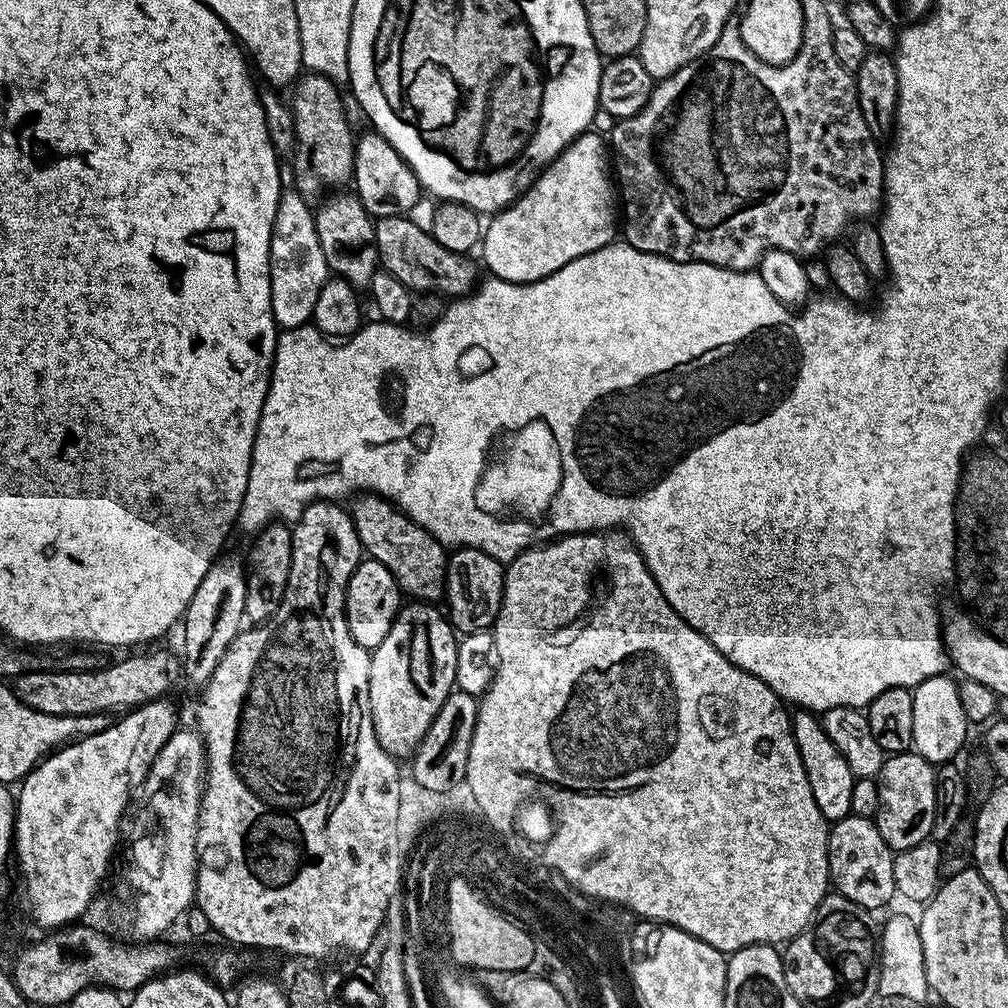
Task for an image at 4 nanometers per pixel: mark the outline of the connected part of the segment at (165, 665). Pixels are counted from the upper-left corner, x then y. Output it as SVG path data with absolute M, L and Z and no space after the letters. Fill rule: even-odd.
M156 648L153 652L140 650L137 656L116 660L113 664L97 666L91 670L33 670L15 677L14 691L17 698L34 711L48 715L112 714L115 708L128 710L148 704L169 695L168 691L182 676L182 660L179 655Z

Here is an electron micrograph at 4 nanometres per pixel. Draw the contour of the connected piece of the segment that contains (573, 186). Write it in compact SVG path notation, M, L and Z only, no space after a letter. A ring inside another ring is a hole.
M593 130L574 137L514 203L500 209L489 220L492 221L489 224L487 221L482 232L484 264L491 275L515 284L546 278L562 270L566 262L574 262L574 258L613 243L618 236L618 188L610 171L610 148L605 137Z

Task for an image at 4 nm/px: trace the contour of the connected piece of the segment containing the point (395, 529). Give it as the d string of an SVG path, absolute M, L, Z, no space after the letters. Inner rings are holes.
M360 494L351 501L350 515L356 526L361 549L371 559L382 562L396 580L401 593L420 602L436 602L445 595L444 575L448 573L445 545L418 526L390 500L375 494Z

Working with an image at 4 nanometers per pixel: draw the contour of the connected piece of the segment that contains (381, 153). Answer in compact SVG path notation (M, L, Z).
M375 132L359 135L356 142L353 185L364 209L373 219L407 215L408 211L422 198L422 189L417 176L404 159L384 138Z

